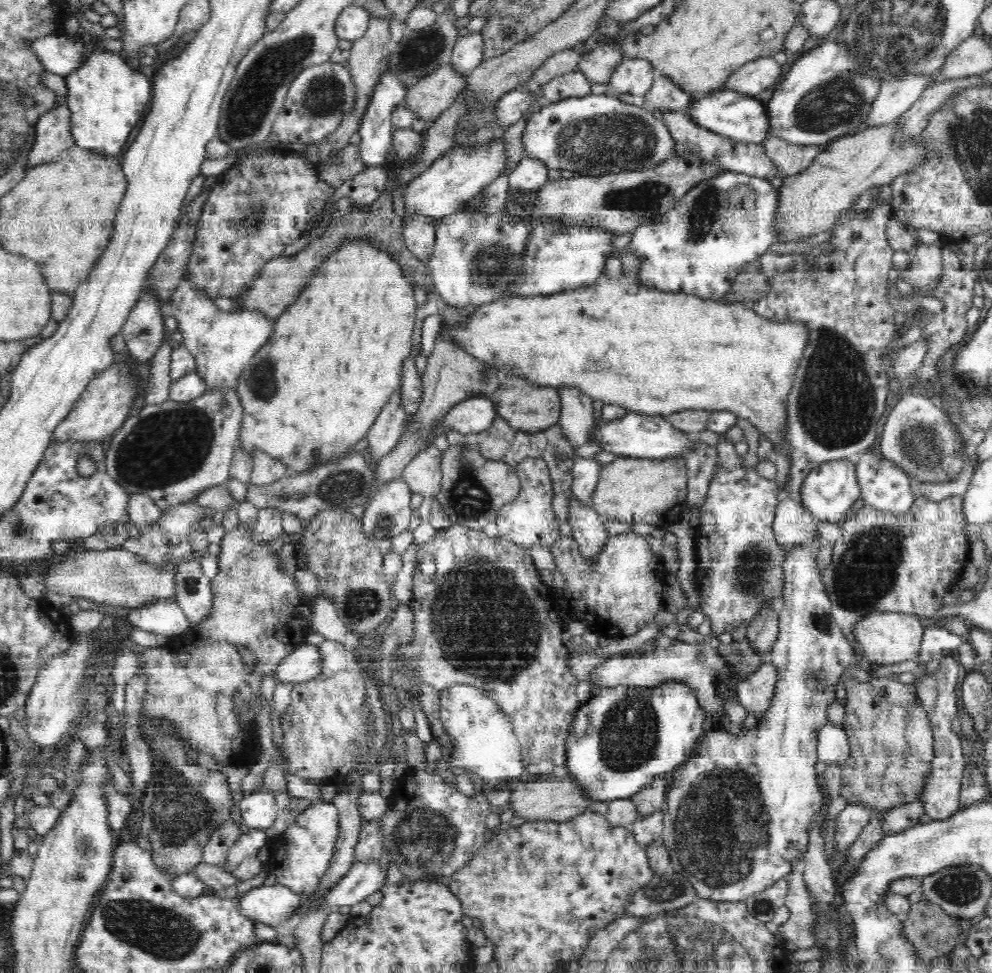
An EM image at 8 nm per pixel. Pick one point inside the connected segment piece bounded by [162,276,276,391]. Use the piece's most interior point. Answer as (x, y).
(222, 343)

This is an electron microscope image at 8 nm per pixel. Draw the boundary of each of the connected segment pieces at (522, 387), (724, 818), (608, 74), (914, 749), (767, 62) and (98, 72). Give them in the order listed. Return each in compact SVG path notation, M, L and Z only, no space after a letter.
M509 375L503 378L500 388L489 399L496 407L497 416L502 417L512 428L520 431L544 431L559 422L561 415L560 393L548 386L539 386L530 379Z
M820 534L806 543L806 546L794 546L792 550L785 552L784 562L784 587L782 587L781 605L779 614L779 634L776 642L773 643L772 650L769 653L768 661L771 662L777 670L776 690L771 701L771 705L766 710L765 715L757 722L756 727L750 730L742 730L734 735L728 733L726 728L715 727L707 732L695 746L691 757L683 762L673 771L672 784L667 794L668 809L664 812L664 831L661 835L663 843L670 852L670 868L676 874L683 876L695 888L698 897L716 902L736 902L744 901L745 898L764 890L778 879L787 877L794 862L800 862L804 859L806 848L808 848L808 838L812 824L821 824L824 808L827 806L827 800L824 799L822 791L822 779L816 771L816 762L818 762L816 752L817 730L828 721L828 706L836 701L836 685L840 676L848 668L865 667L860 659L853 654L852 645L844 636L844 632L837 626L832 615L831 602L828 594L825 594L824 586L819 578L820 568L818 568L818 551L822 548L820 543Z
M602 45L589 50L588 54L580 59L578 68L592 85L608 84L623 60L620 49Z
M893 676L882 677L880 679L871 678L868 682L864 682L864 684L861 684L856 679L847 678L845 682L845 695L848 696L848 702L845 702L844 705L845 717L843 720L843 729L848 733L848 741L850 741L850 758L844 762L844 766L842 767L841 795L848 803L866 805L877 811L890 810L916 801L920 792L926 788L926 780L930 778L931 762L934 756L933 734L930 718L927 717L927 711L923 709L922 703L920 703L919 694L917 694L918 690L919 688L916 688L915 684L900 684L893 679Z
M774 57L759 58L736 72L726 85L720 89L734 95L755 97L764 90L771 89L780 81L782 66Z
M90 50L85 54L80 68L66 76L68 108L71 108L71 134L75 146L94 153L118 157L132 130L148 114L152 101L152 84L144 74L132 70L120 52Z

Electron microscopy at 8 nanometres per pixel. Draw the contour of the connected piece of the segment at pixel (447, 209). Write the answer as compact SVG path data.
M504 140L490 142L480 148L463 150L453 148L442 158L435 160L428 170L409 180L404 188L403 200L409 217L431 217L434 220L460 213L472 196L490 186L506 170L506 146Z

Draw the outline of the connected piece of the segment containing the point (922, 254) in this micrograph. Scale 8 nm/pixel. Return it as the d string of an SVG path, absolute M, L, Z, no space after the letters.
M922 243L911 252L906 270L900 275L920 293L938 282L943 271L942 248L945 244L926 245Z

